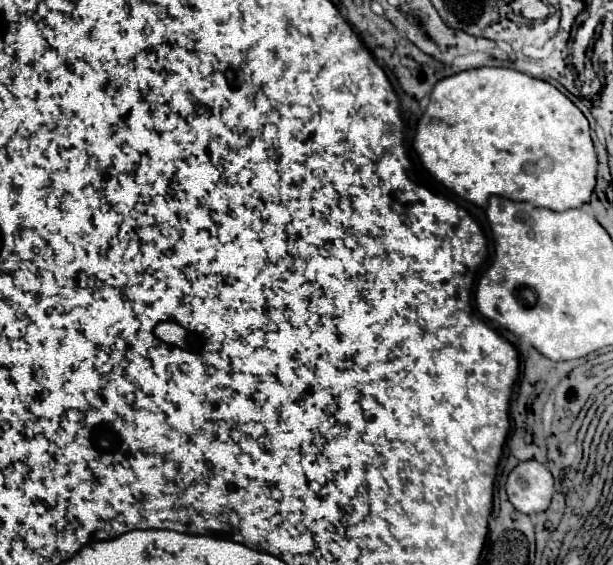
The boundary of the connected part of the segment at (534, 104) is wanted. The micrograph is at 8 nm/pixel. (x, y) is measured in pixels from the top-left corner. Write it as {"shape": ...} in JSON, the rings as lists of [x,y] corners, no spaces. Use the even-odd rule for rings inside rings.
{"shape":[[[473,68],[473,70],[465,70],[465,72],[459,72],[459,74],[453,74],[449,78],[439,80],[439,84],[435,84],[435,88],[431,92],[431,104],[417,124],[417,134],[413,138],[413,148],[415,148],[423,168],[437,182],[441,182],[445,188],[453,190],[461,198],[465,198],[465,200],[481,206],[481,208],[487,206],[489,196],[503,196],[503,198],[509,198],[513,202],[529,202],[529,204],[539,206],[539,208],[549,208],[549,210],[555,210],[555,212],[563,212],[563,210],[581,208],[583,204],[587,204],[591,194],[593,194],[593,188],[595,188],[597,154],[595,154],[595,148],[593,148],[593,140],[589,136],[589,122],[583,116],[583,112],[565,94],[561,94],[555,86],[551,86],[543,80],[531,78],[523,72],[511,70],[511,68]]]}

